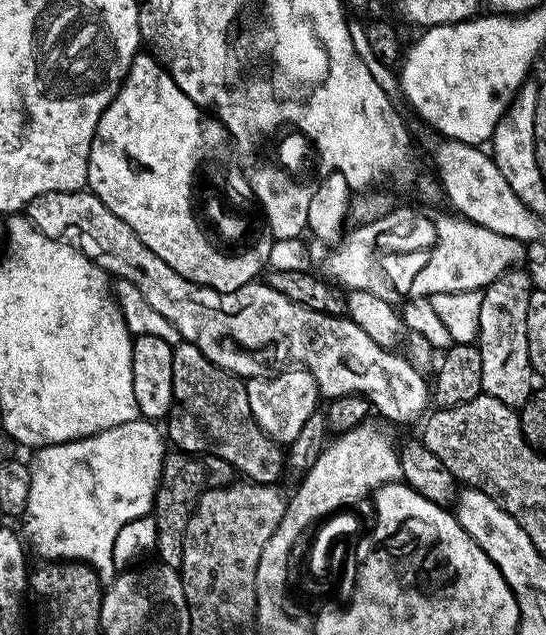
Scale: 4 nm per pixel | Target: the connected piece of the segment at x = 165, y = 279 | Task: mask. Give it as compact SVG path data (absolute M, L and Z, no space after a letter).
M88 189L35 196L28 204L27 217L33 229L43 232L43 236L82 250L106 274L135 284L147 304L167 316L182 339L195 344L195 348L219 368L244 375L245 358L241 354L282 342L289 346L290 356L297 361L294 363L311 372L318 391L326 399L361 394L370 407L389 422L413 422L426 413L425 405L430 405L431 386L428 381L425 383L421 375L424 373L400 353L375 344L348 316L315 312L303 304L295 304L275 292L265 280L248 282L226 298L217 290L195 284L179 276L171 264L163 264L163 260Z

